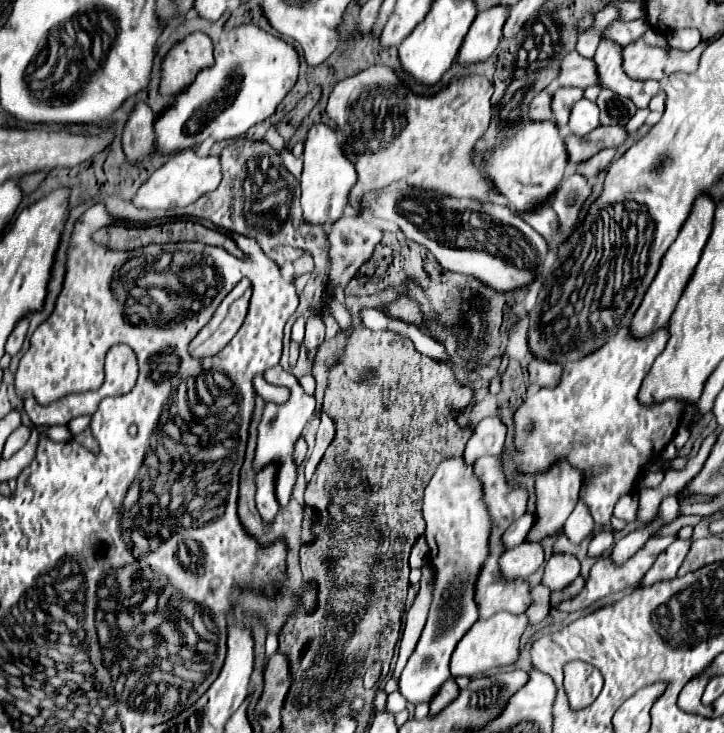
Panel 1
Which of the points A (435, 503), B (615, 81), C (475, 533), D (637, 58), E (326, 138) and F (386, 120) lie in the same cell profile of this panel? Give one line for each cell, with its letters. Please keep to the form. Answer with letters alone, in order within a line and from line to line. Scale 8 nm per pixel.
A C
B
D
E
F

